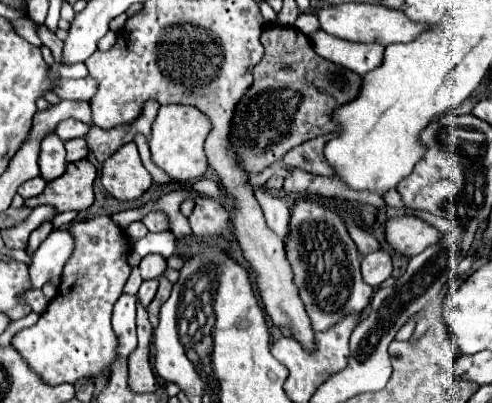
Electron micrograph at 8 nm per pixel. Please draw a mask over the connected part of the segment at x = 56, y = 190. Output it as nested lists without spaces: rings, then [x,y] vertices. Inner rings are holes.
[[[80,159],[78,163],[68,163],[62,177],[50,181],[42,195],[30,197],[24,201],[26,207],[36,205],[54,205],[62,211],[84,211],[94,203],[94,185],[96,167],[88,159]]]

